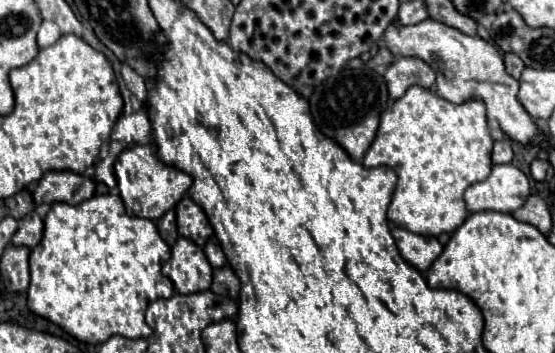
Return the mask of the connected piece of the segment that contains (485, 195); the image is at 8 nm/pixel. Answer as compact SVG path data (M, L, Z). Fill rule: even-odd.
M495 164L491 174L465 190L465 204L469 212L495 210L511 214L531 194L529 178L513 164Z

